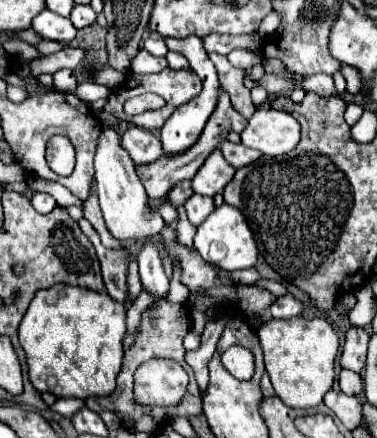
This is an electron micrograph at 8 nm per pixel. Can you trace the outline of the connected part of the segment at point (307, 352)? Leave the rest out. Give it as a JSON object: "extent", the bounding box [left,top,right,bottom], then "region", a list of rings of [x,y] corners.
{"extent":[257,317,339,409],"region":[[[321,317],[269,319],[259,327],[257,335],[265,355],[265,367],[277,397],[293,409],[317,407],[333,385],[333,365],[339,351],[339,339],[331,323]]]}

